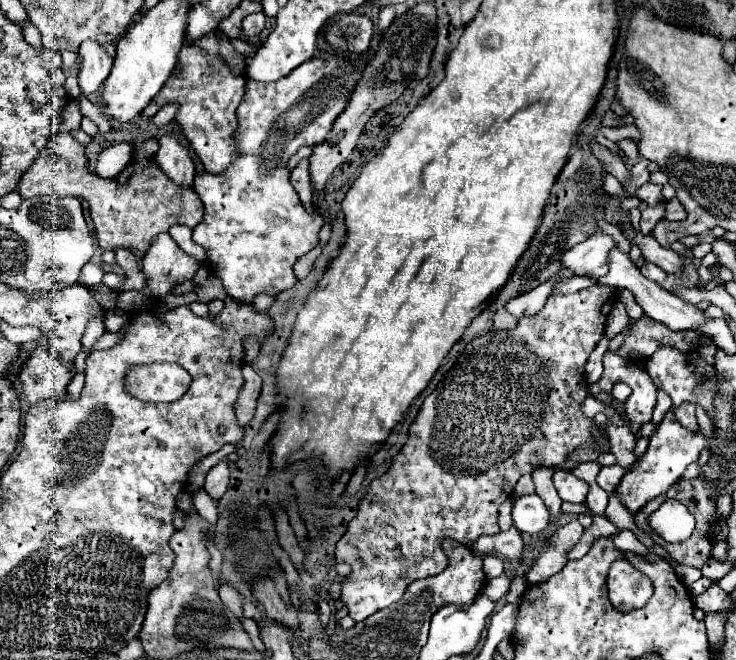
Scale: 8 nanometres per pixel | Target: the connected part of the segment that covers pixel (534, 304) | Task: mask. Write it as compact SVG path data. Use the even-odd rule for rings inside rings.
M562 267L552 279L548 279L546 283L542 283L542 285L538 285L538 287L534 287L532 291L528 291L528 293L524 293L524 295L518 295L518 297L514 297L514 299L510 299L508 303L506 303L506 311L508 313L512 313L514 317L526 317L526 315L534 315L534 313L538 313L540 311L540 307L546 303L546 299L550 297L550 293L556 289L556 285L560 283L560 281L568 281L568 279L572 279L574 277L574 273L568 269L568 267Z

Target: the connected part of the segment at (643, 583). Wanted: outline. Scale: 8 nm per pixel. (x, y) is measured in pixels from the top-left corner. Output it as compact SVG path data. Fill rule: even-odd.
M620 557L610 567L608 591L610 591L610 603L620 613L630 613L630 611L642 609L648 603L653 594L653 586L651 580L643 573L631 566L629 570L626 559ZM640 597L646 597L646 601L636 601Z

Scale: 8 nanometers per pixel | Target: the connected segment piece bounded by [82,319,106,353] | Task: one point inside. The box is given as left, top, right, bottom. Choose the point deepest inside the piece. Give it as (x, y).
(95, 330)

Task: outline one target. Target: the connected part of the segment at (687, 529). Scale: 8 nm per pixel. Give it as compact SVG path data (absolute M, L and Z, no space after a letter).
M666 499L666 503L662 503L654 513L650 513L648 525L664 541L682 543L694 531L694 515L684 503L676 499Z

